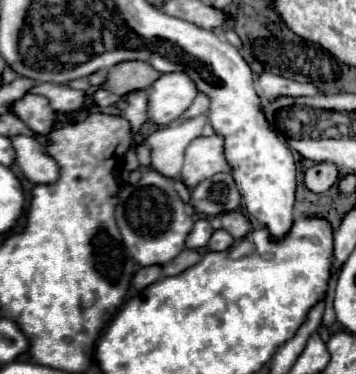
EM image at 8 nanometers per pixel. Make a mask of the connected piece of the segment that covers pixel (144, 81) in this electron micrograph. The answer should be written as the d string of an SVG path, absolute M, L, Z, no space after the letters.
M124 61L122 65L116 65L108 71L108 81L104 89L118 97L124 97L134 91L150 89L158 77L160 73L146 65L144 61Z

